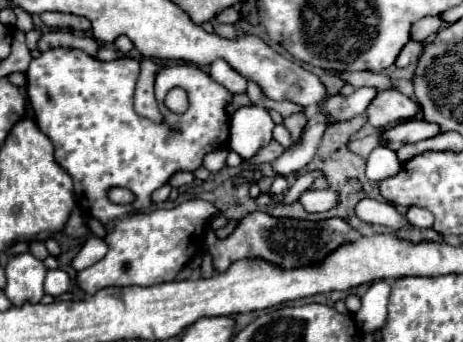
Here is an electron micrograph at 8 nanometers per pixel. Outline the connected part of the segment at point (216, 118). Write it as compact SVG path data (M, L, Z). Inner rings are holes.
M51 48L43 52L39 58L31 60L31 66L27 70L27 94L35 110L37 126L53 142L57 164L73 178L75 198L81 212L97 218L103 224L111 222L117 216L147 210L149 206L153 206L151 194L163 184L167 184L175 172L183 172L183 170L193 172L195 168L201 166L203 156L207 152L225 148L225 144L229 142L229 116L225 106L227 102L231 102L231 94L227 92L227 88L211 80L209 74L205 74L197 66L187 66L187 64L167 66L157 72L155 98L159 102L161 114L165 116L163 124L155 124L133 110L133 94L135 94L137 78L139 78L139 62L133 58L101 62L83 50L65 50L65 48ZM175 86L187 90L189 110L185 114L173 114L163 104L165 94ZM111 188L131 190L135 194L135 202L113 204L107 198L107 192Z

